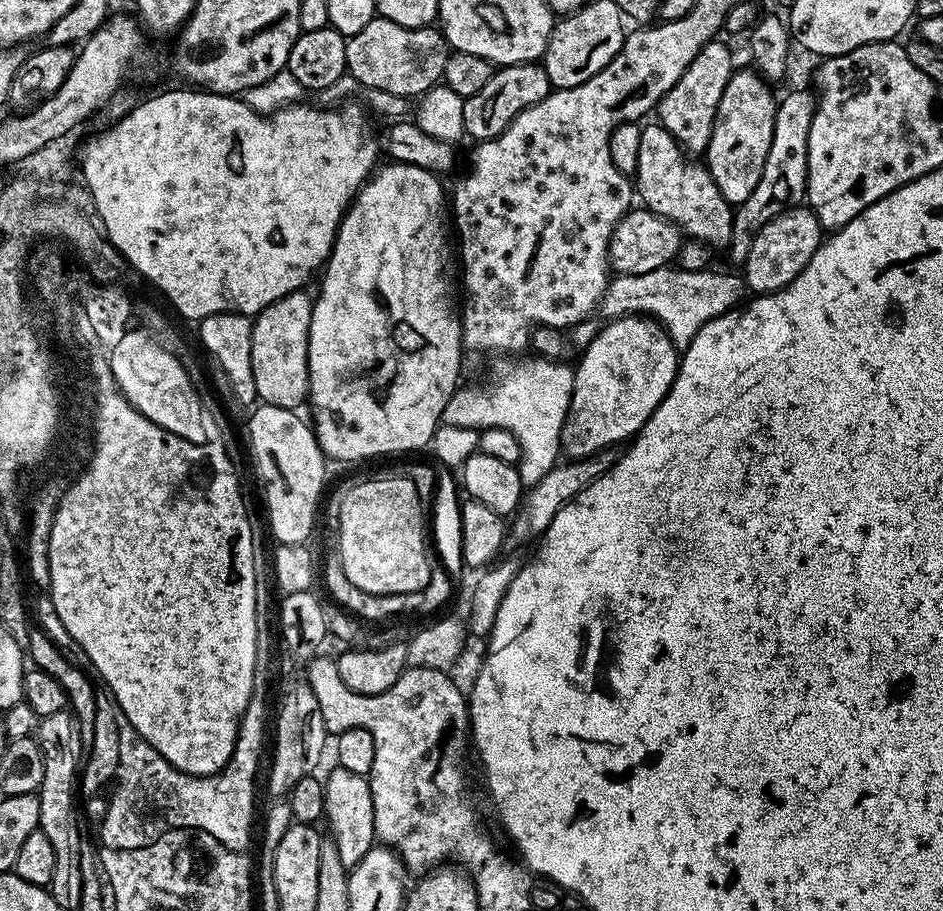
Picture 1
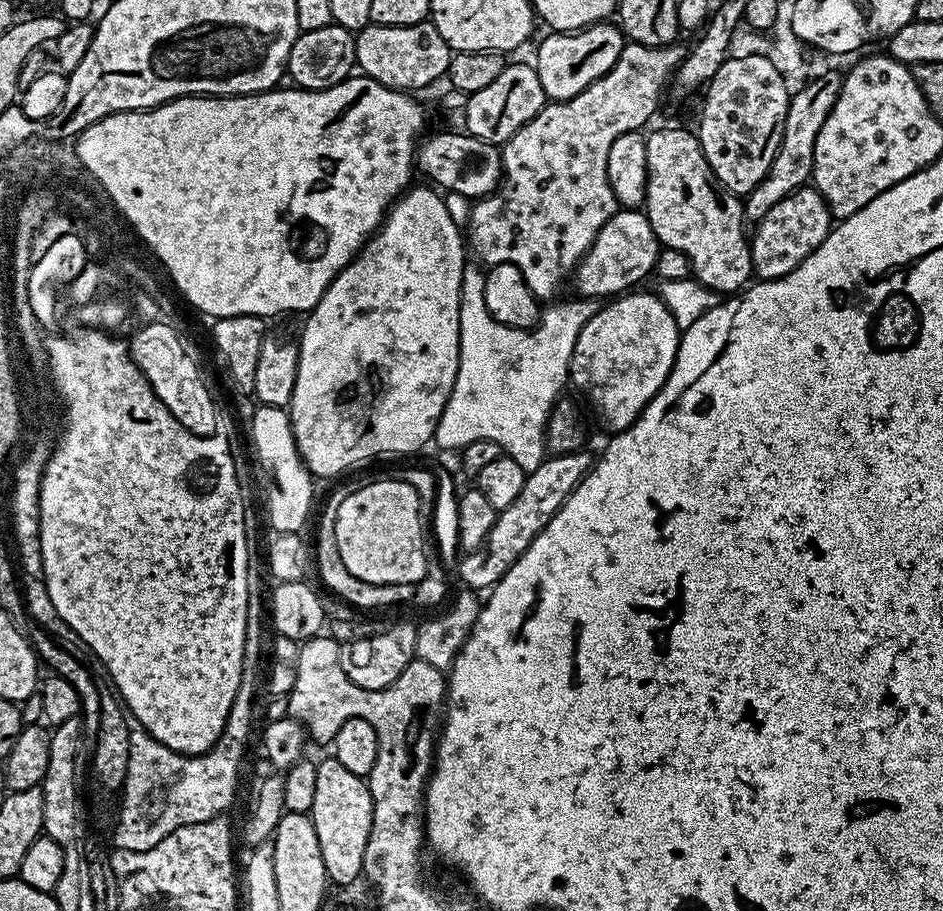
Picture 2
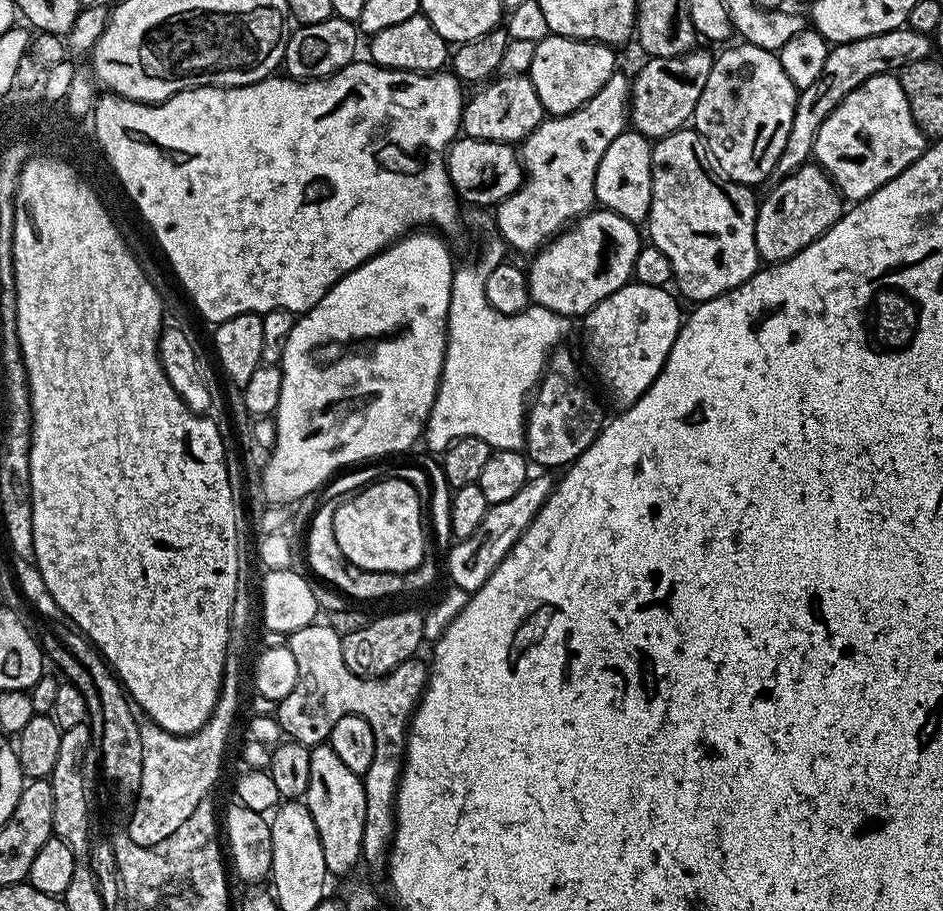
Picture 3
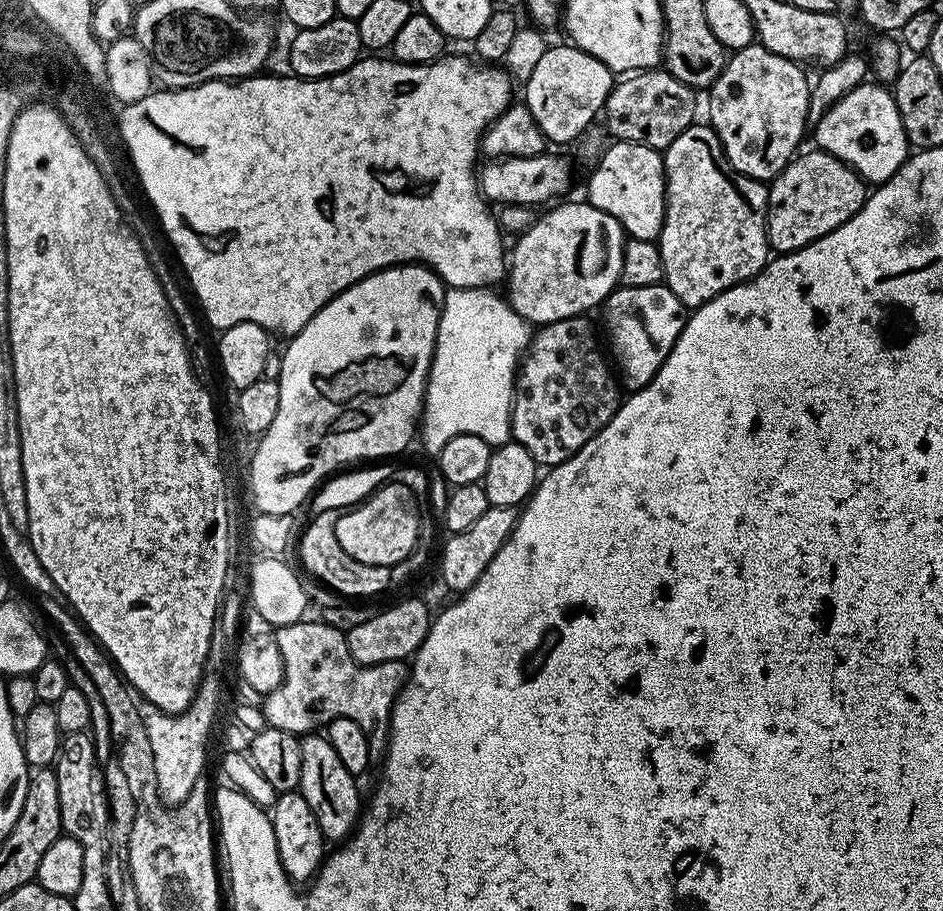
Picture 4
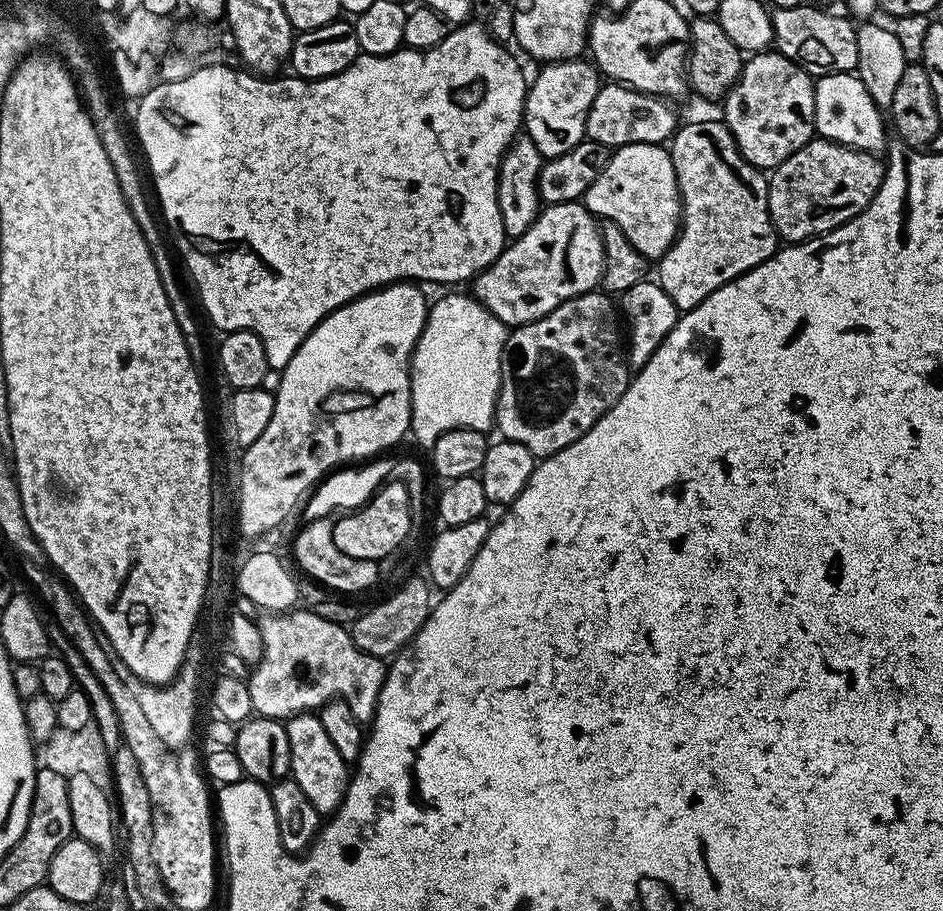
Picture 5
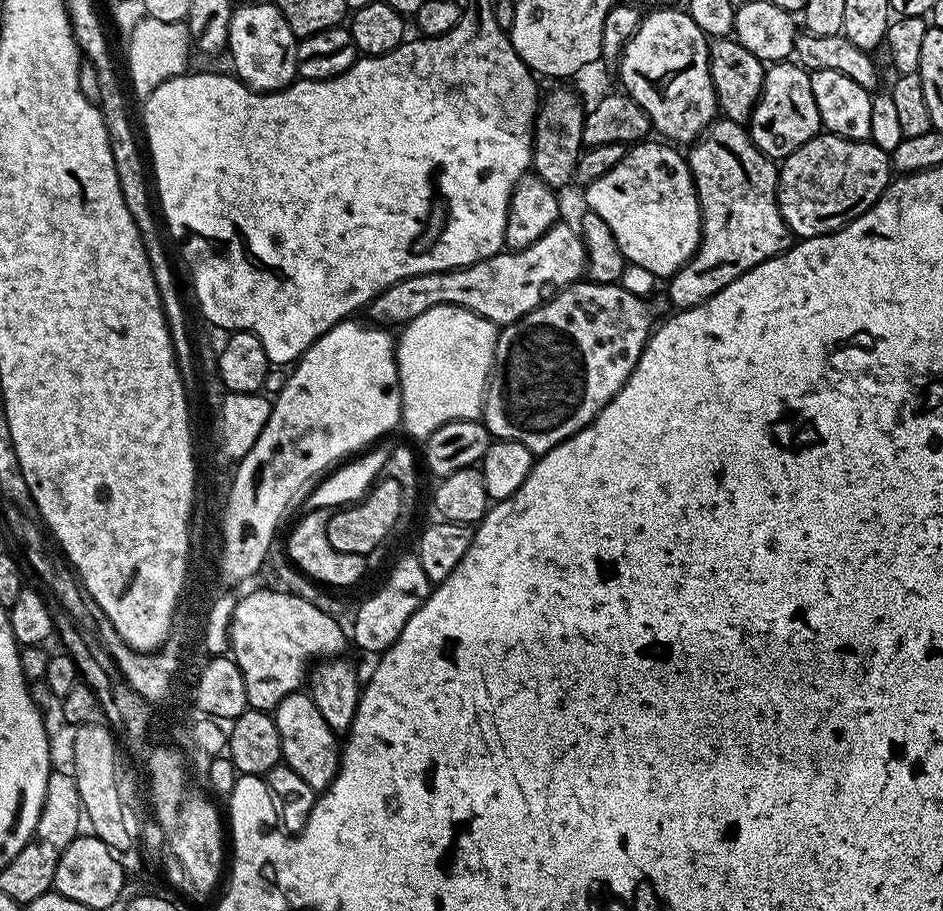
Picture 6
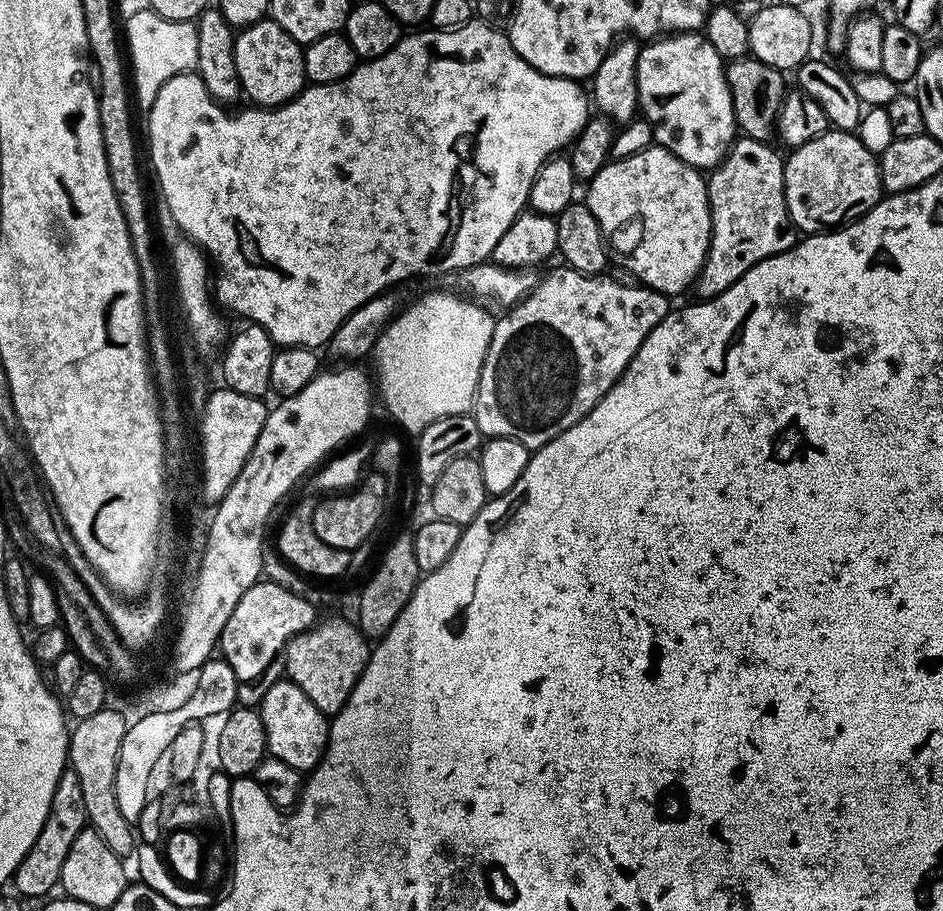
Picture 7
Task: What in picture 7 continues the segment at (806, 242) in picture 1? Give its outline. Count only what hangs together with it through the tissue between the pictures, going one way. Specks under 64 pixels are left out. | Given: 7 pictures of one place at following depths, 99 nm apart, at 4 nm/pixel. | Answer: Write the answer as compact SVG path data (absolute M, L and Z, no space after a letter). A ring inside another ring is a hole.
M829 129L818 138L793 149L785 157L783 186L792 224L804 234L819 234L851 223L864 216L884 196L877 155L868 150L855 133L845 129Z

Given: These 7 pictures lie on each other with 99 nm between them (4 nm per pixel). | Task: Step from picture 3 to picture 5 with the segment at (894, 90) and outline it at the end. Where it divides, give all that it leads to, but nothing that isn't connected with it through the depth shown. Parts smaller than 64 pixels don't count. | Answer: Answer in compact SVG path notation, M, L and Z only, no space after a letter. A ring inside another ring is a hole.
M830 72L827 76L819 77L815 85L814 122L817 137L824 137L834 143L856 148L858 151L875 154L885 151L885 145L890 137L885 113L875 104L858 75L850 72Z

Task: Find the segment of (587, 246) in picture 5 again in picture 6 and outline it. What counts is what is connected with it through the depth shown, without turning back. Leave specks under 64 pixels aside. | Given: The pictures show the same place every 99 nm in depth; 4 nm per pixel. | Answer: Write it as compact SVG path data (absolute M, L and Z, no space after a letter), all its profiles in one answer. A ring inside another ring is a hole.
M557 222L538 242L525 248L501 250L465 268L414 274L391 284L367 305L367 319L376 326L403 326L434 306L449 304L470 310L497 326L518 322L518 318L543 304L553 290L574 284L585 275L584 243L580 241L580 233L573 225L571 228L564 223Z

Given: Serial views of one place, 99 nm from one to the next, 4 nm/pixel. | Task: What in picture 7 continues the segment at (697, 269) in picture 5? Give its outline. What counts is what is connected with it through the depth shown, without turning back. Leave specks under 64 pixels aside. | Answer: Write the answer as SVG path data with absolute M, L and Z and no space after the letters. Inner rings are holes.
M737 139L725 154L724 161L711 169L707 177L712 241L694 285L697 297L722 294L734 286L746 270L766 258L789 252L798 242L798 231L792 224L784 193L785 157L779 156L772 146L763 140Z

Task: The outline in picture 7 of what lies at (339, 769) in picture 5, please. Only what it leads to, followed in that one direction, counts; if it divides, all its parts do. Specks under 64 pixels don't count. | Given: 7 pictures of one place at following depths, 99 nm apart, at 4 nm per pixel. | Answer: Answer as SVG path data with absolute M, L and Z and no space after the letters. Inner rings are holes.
M287 678L276 680L260 699L258 711L266 730L267 755L282 758L282 762L294 766L294 770L302 774L311 773L313 768L320 765L324 749L328 746L330 720L326 713L314 706L314 702L310 702L310 698L306 698L306 694L302 694L297 684Z

